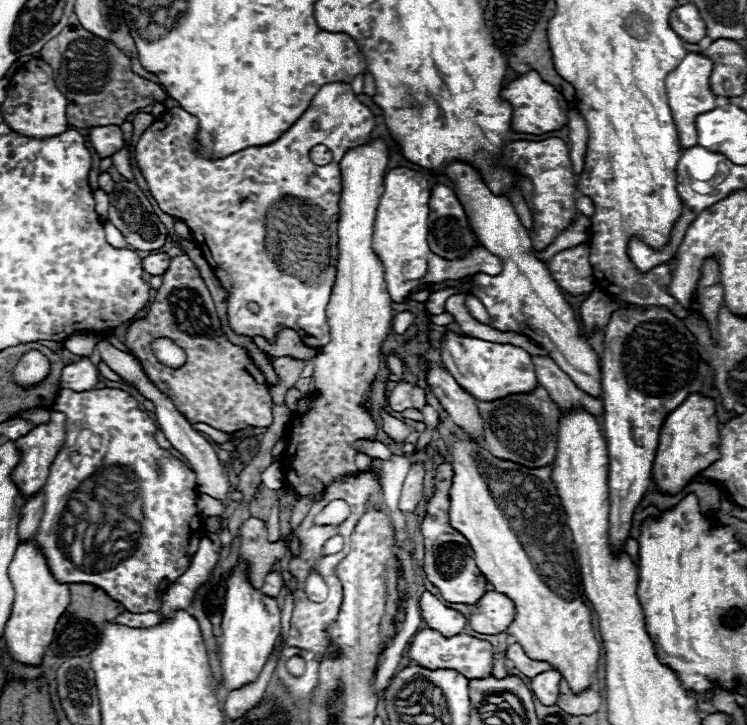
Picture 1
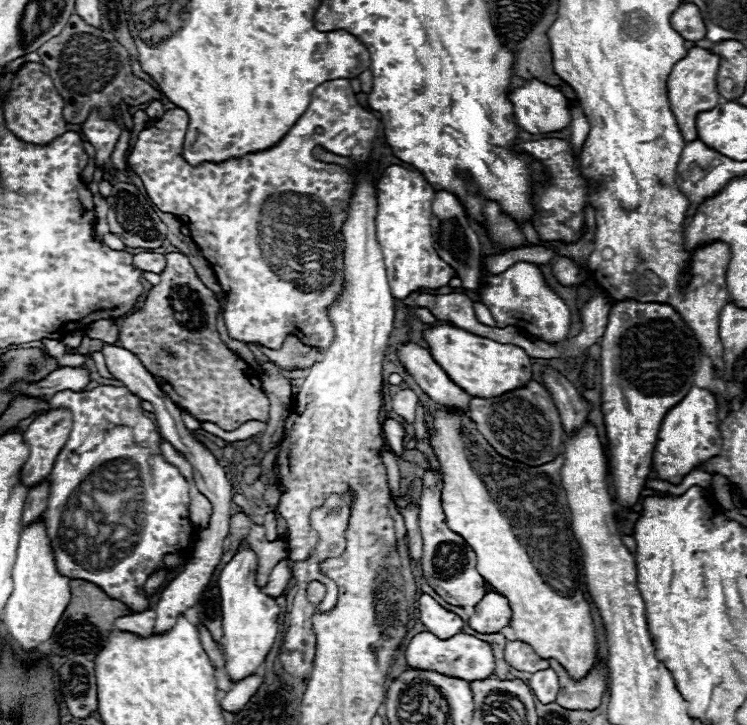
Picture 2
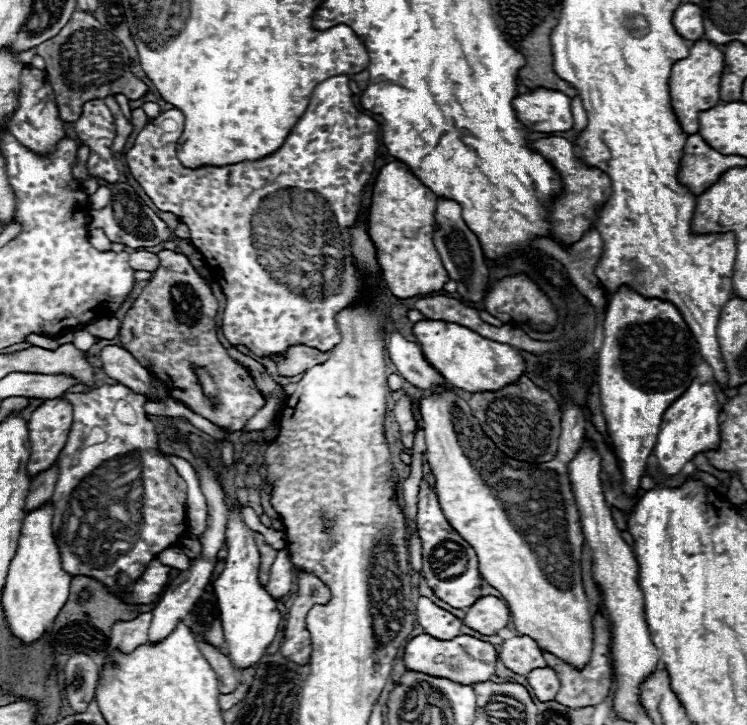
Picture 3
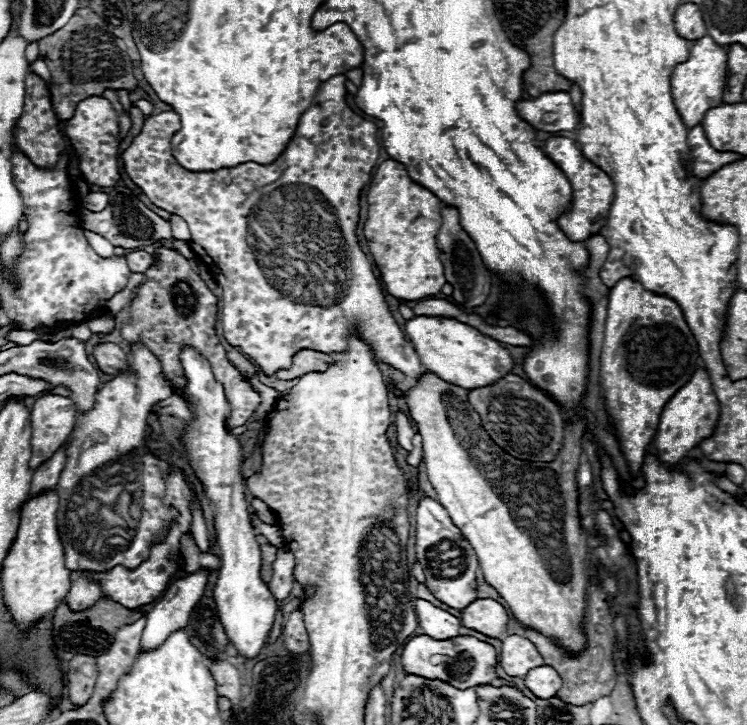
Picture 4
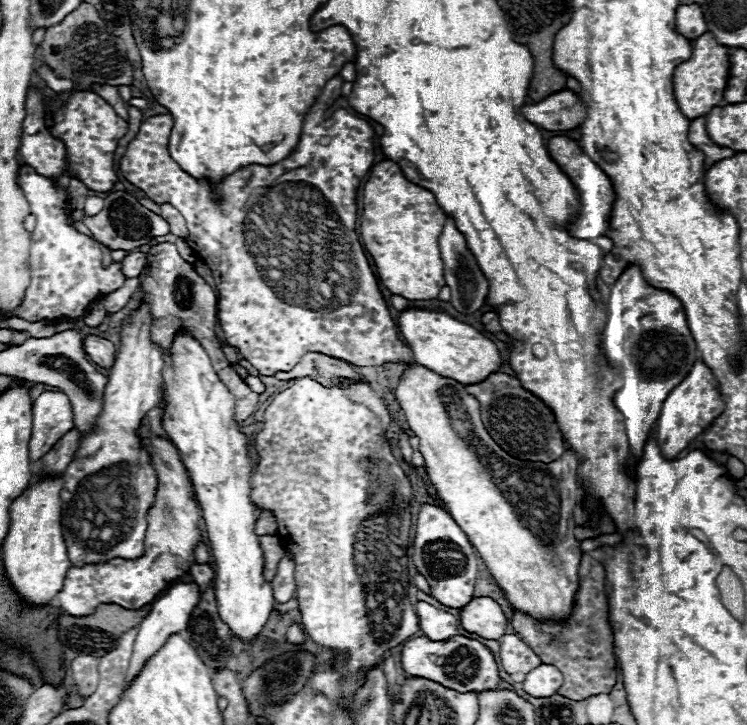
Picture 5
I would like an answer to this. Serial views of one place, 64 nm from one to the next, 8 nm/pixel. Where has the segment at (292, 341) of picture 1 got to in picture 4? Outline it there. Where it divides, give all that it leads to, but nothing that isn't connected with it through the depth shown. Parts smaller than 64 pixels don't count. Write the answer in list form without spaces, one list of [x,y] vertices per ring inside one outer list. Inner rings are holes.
[[[302,350],[302,352],[296,352],[294,358],[292,358],[292,366],[288,370],[278,370],[276,372],[276,378],[280,380],[292,380],[292,378],[298,378],[306,372],[324,372],[328,368],[328,364],[332,364],[334,358],[330,354],[324,354],[324,352],[316,352],[316,350]]]

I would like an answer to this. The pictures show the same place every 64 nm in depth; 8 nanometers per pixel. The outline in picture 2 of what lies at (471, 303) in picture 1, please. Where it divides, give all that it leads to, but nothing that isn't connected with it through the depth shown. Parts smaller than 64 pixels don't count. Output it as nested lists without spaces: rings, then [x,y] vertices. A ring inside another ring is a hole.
[[[474,301],[473,308],[474,308],[477,319],[481,323],[488,325],[488,326],[492,326],[492,327],[496,326],[496,322],[495,322],[492,314],[490,313],[488,308],[486,308],[486,306],[484,304],[482,304],[479,301]]]

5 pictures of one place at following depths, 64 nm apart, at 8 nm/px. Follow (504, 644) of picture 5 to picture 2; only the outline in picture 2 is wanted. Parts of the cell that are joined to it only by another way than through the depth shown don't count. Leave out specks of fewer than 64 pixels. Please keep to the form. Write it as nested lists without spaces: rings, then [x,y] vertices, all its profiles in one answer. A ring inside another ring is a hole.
[[[512,640],[512,642],[506,644],[504,660],[506,660],[512,668],[516,668],[516,670],[520,670],[520,672],[530,672],[530,674],[534,674],[534,672],[538,672],[538,670],[542,670],[542,668],[550,668],[548,660],[538,658],[538,656],[532,652],[532,648],[530,648],[528,644],[520,642],[520,640]]]

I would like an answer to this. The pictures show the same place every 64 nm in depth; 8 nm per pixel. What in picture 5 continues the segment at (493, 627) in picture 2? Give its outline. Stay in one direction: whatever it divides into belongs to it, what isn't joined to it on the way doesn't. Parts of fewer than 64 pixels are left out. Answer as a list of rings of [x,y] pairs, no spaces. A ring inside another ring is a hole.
[[[472,598],[460,610],[460,624],[468,632],[476,632],[488,640],[500,640],[508,624],[502,608],[492,598]]]

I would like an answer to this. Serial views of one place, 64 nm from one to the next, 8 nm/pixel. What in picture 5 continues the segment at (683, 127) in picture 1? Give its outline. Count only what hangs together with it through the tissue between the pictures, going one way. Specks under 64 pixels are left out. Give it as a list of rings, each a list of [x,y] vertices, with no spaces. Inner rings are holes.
[[[710,32],[702,34],[692,42],[692,56],[690,60],[682,62],[674,70],[674,98],[688,120],[708,114],[714,106],[722,104],[722,94],[728,82],[728,68],[730,68],[730,48],[720,46]]]

